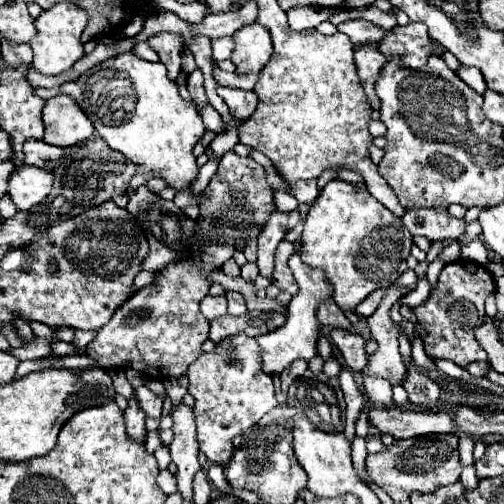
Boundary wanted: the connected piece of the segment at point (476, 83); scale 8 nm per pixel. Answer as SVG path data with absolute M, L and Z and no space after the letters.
M461 64L461 66L457 68L457 76L459 76L467 86L471 86L477 94L483 94L485 88L487 88L481 70L477 70L475 66L465 66L465 64Z

